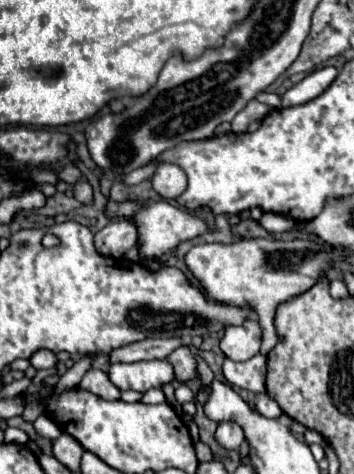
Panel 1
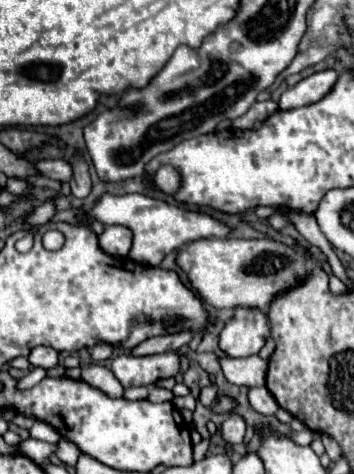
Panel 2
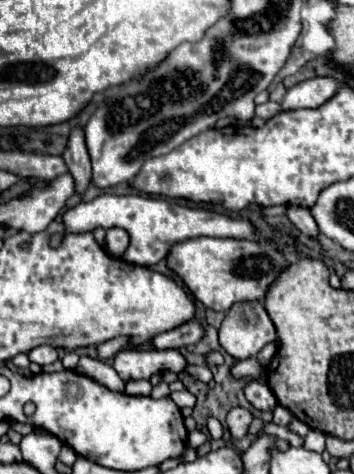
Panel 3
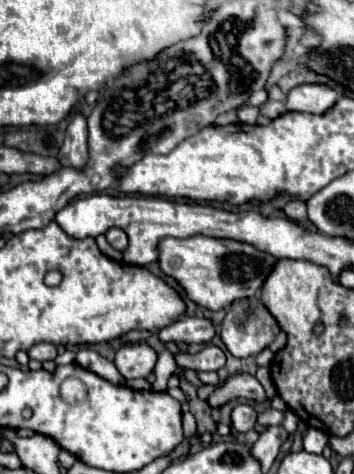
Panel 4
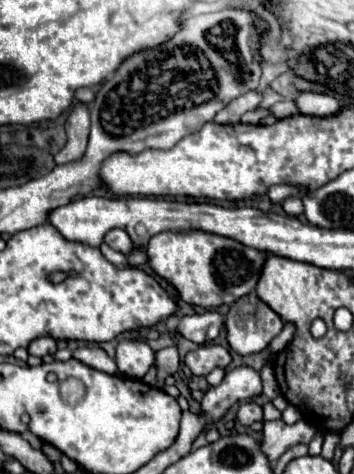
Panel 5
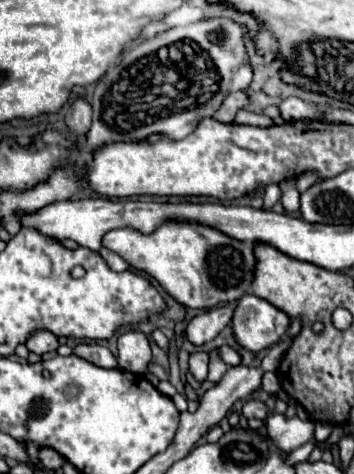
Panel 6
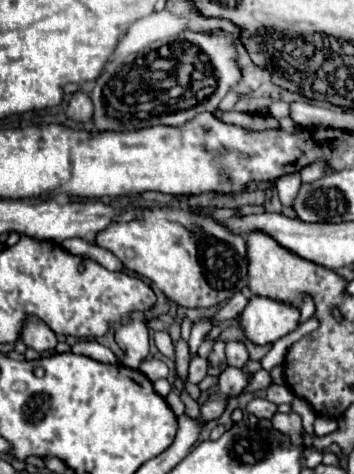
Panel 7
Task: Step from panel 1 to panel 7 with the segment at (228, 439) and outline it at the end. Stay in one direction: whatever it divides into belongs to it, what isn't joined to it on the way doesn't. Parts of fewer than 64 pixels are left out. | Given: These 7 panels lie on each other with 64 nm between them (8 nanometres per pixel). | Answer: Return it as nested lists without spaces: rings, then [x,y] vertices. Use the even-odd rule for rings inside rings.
[[[254,398],[248,404],[248,412],[254,414],[256,418],[272,418],[278,412],[278,406],[266,398]]]

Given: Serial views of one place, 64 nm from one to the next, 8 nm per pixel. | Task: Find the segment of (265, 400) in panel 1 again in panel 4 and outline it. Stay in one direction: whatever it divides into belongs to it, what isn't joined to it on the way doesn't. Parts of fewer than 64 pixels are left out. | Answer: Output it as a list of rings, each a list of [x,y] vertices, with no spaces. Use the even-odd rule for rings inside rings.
[[[240,372],[240,374],[228,376],[222,386],[216,386],[214,392],[206,398],[206,402],[212,408],[220,408],[234,398],[246,398],[246,400],[262,402],[262,400],[266,400],[266,394],[264,394],[262,384],[256,380],[256,376]]]

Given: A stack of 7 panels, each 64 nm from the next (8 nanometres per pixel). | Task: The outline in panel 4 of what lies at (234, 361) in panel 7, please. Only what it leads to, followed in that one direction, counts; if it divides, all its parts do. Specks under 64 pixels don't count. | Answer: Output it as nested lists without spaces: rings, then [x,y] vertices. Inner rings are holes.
[[[204,346],[198,354],[176,354],[176,362],[180,368],[190,368],[194,372],[208,372],[208,370],[220,370],[226,364],[226,354],[214,346]]]

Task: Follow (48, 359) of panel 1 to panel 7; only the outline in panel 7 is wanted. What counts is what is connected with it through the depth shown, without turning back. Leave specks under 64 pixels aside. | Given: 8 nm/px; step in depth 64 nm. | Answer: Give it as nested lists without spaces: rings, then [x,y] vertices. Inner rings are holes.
[[[28,316],[22,324],[22,334],[20,338],[24,340],[26,346],[34,348],[36,352],[44,352],[44,350],[54,350],[56,346],[56,334],[36,316]]]

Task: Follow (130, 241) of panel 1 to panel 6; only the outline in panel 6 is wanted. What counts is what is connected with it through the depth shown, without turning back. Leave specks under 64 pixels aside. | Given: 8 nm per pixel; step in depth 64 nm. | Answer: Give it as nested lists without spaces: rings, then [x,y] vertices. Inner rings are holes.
[[[166,220],[164,224],[160,224],[160,228],[156,228],[150,234],[142,234],[136,228],[116,228],[116,230],[110,230],[102,236],[102,246],[116,252],[118,256],[122,256],[132,268],[144,270],[146,274],[150,274],[154,280],[158,280],[158,284],[170,296],[176,296],[174,298],[176,302],[180,302],[188,308],[210,310],[214,306],[242,298],[252,286],[252,270],[256,264],[256,258],[252,254],[252,246],[244,244],[242,240],[232,240],[230,236],[226,236],[220,230],[210,228],[206,224]]]

